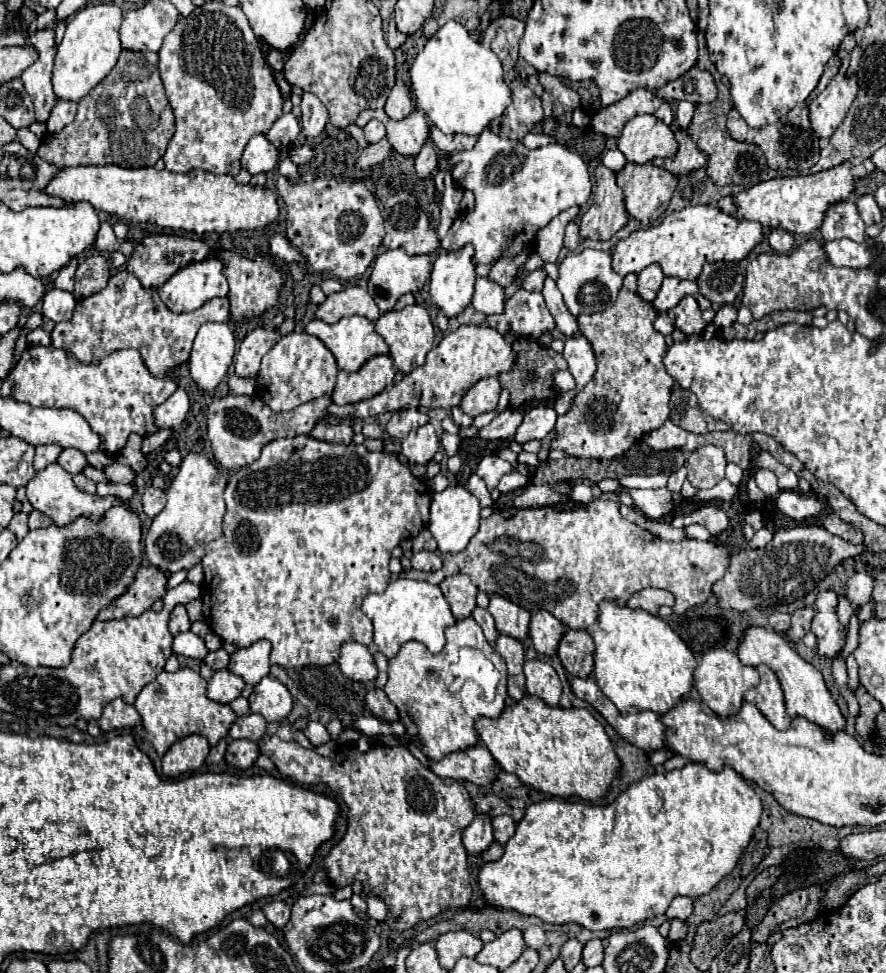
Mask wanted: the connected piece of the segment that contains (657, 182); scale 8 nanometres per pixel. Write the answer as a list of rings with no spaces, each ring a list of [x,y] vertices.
[[[626,164],[618,174],[618,186],[624,192],[624,204],[626,204],[626,212],[628,216],[632,216],[634,220],[638,220],[642,226],[658,220],[664,210],[670,204],[672,192],[676,188],[678,178],[674,174],[668,174],[668,170],[652,166],[652,164]]]

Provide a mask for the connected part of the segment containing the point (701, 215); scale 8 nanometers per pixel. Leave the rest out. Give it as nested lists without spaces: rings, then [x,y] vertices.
[[[698,204],[688,206],[680,212],[672,212],[658,226],[632,232],[626,240],[620,240],[612,250],[612,268],[626,276],[630,272],[638,274],[650,264],[660,264],[666,276],[676,276],[684,280],[696,280],[704,262],[744,260],[750,250],[764,240],[764,228],[760,222],[738,220],[716,206]]]

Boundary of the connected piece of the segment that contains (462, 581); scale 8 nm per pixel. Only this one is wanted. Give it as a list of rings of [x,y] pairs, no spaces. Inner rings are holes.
[[[456,574],[456,576],[444,578],[442,584],[440,584],[440,590],[442,590],[444,598],[448,600],[456,620],[468,618],[472,614],[472,610],[476,608],[476,592],[478,592],[478,588],[470,582],[468,576]]]

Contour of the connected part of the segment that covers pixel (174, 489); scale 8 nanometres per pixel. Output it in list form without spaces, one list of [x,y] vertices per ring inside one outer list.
[[[196,452],[184,456],[172,484],[166,488],[166,508],[152,520],[146,532],[144,552],[152,566],[170,574],[178,570],[190,570],[202,560],[206,544],[222,536],[222,518],[226,510],[222,498],[224,488],[224,474],[206,456]]]

